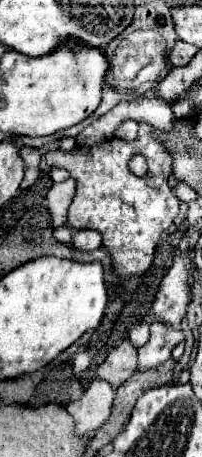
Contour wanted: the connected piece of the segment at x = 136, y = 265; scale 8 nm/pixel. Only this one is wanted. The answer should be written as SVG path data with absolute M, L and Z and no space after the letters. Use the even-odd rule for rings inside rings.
M149 131L139 133L137 143L137 153L141 153L149 163L145 177L135 177L129 171L127 165L131 159L131 141L119 137L101 147L73 147L71 151L51 149L45 155L49 165L67 169L77 181L77 193L69 207L69 227L97 229L103 235L103 247L109 251L113 267L121 277L141 275L149 269L157 241L177 217L181 203L167 183L171 157L165 147L155 141Z

